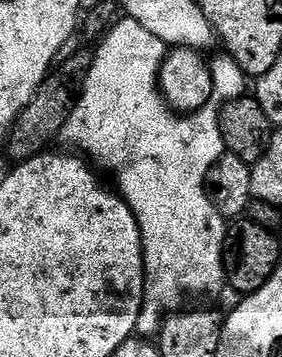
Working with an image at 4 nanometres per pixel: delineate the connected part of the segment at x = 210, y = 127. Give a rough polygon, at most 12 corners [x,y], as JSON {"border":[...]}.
{"border":[[121,17],[59,139],[117,178],[145,254],[136,334],[226,286],[227,220],[205,179],[229,54],[211,100],[170,108],[167,45]]}

